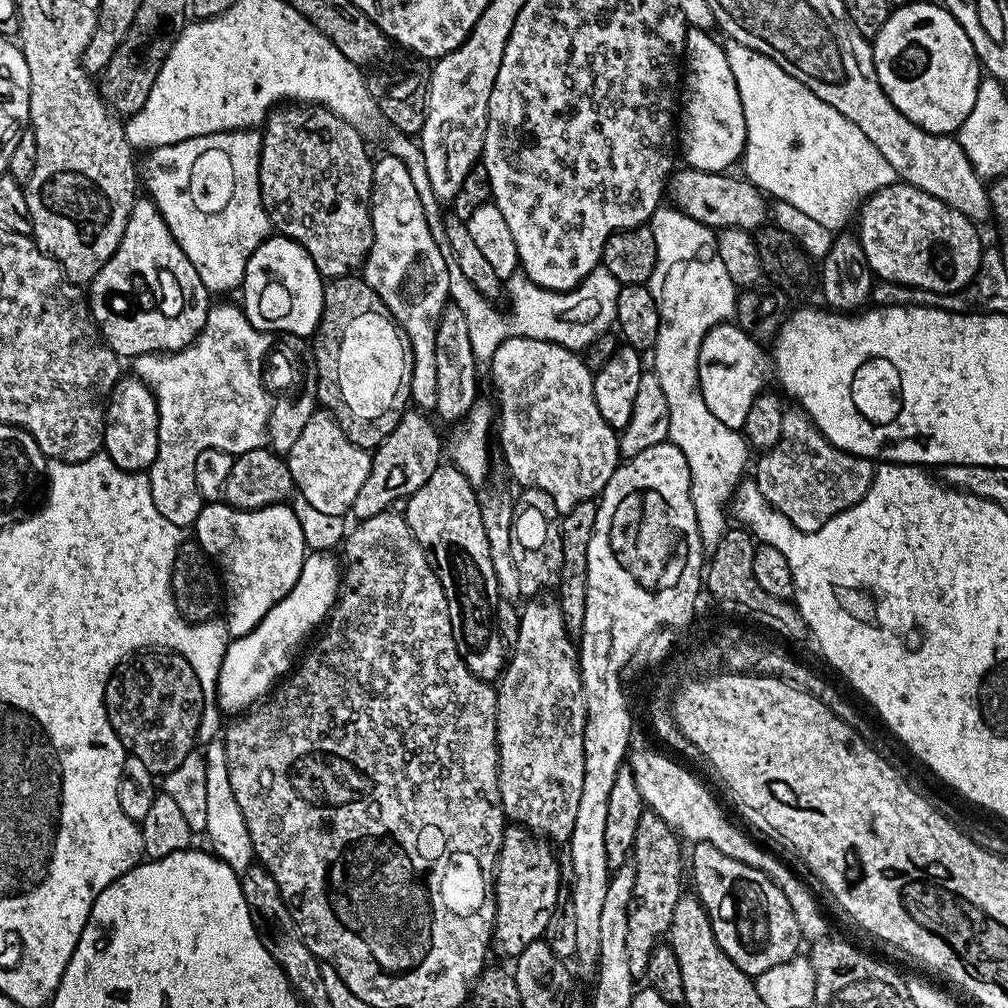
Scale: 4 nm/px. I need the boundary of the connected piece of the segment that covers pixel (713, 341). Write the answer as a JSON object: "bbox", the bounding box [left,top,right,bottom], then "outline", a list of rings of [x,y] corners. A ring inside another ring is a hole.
{"bbox":[698,322,765,430],"outline":[[[736,322],[715,324],[702,338],[698,354],[698,378],[702,398],[710,406],[710,414],[726,426],[740,430],[754,398],[765,391],[764,352],[761,345]]]}

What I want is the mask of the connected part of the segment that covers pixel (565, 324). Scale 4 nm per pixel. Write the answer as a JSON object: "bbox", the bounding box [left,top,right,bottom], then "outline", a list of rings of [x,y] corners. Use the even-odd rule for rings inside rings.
{"bbox":[444,254,622,361],"outline":[[[448,254],[444,261],[448,267],[448,294],[451,303],[457,304],[466,314],[466,326],[470,326],[470,346],[474,346],[477,361],[491,361],[494,350],[506,338],[525,336],[535,340],[548,340],[564,348],[587,350],[590,342],[613,327],[616,318],[616,303],[622,285],[603,266],[597,266],[583,282],[569,292],[555,292],[538,286],[530,277],[517,274],[506,282],[506,296],[512,299],[512,309],[500,313],[493,301],[483,296],[462,274],[457,260]]]}

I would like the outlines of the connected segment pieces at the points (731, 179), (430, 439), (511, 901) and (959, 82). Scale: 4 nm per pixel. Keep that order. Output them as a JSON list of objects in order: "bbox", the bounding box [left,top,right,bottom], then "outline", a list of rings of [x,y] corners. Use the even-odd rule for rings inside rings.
[{"bbox":[666,166,770,230],"outline":[[[687,166],[677,167],[666,185],[666,192],[670,200],[672,196],[671,203],[676,209],[713,230],[763,228],[770,216],[769,201],[764,201],[765,193],[747,178],[732,175],[728,172],[707,172]]]},{"bbox":[350,410,440,521],"outline":[[[420,410],[405,411],[395,430],[372,452],[370,474],[366,474],[366,482],[362,482],[362,490],[358,490],[358,498],[354,498],[350,509],[357,521],[389,511],[395,500],[403,501],[415,494],[427,482],[428,476],[440,467],[440,436],[424,416],[427,415]]]},{"bbox":[492,826,562,956],"outline":[[[523,826],[504,829],[502,846],[496,859],[496,927],[492,929],[495,951],[497,948],[504,956],[520,956],[530,942],[541,939],[556,905],[562,899],[560,864],[552,848],[551,843],[541,842]]]},{"bbox":[871,4,982,136],"outline":[[[904,4],[897,12],[896,9],[889,11],[887,22],[871,41],[871,46],[878,82],[903,116],[927,132],[943,136],[959,132],[962,122],[966,122],[966,114],[974,110],[974,98],[978,98],[982,69],[966,30],[947,7],[940,5],[939,8],[936,4]]]}]

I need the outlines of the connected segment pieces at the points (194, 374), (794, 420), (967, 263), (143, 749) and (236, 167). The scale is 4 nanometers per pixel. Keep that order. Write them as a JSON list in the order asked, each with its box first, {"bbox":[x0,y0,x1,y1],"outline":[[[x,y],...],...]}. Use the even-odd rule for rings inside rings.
[{"bbox":[131,303,272,529],"outline":[[[213,303],[208,309],[208,320],[194,343],[187,344],[185,348],[180,349],[178,352],[151,352],[150,354],[131,357],[131,375],[138,380],[143,380],[152,389],[152,396],[158,406],[158,454],[154,458],[151,468],[147,469],[146,475],[150,482],[150,494],[154,498],[154,506],[158,506],[158,514],[162,514],[162,518],[166,518],[166,522],[174,522],[174,526],[182,529],[195,525],[202,507],[202,501],[198,486],[194,482],[194,462],[198,462],[198,454],[202,454],[202,450],[224,448],[232,453],[233,457],[237,457],[246,450],[265,447],[268,438],[268,419],[272,413],[272,404],[270,399],[268,400],[267,390],[264,389],[264,355],[268,352],[268,340],[269,337],[265,333],[259,332],[246,318],[243,307],[236,305],[235,308],[232,304]]]},{"bbox":[754,406,874,532],"outline":[[[792,406],[785,411],[782,418],[781,437],[773,448],[767,449],[764,456],[756,464],[754,479],[758,490],[762,490],[762,498],[776,511],[782,513],[796,528],[803,532],[812,532],[820,528],[830,518],[834,518],[842,510],[854,506],[866,494],[866,490],[872,484],[874,471],[873,461],[865,456],[855,456],[849,452],[843,452],[833,446],[828,439],[814,426],[814,422],[808,417],[808,413],[799,407]]]},{"bbox":[858,182,982,292],"outline":[[[897,182],[873,192],[859,205],[859,210],[858,239],[868,267],[879,279],[931,292],[961,292],[972,283],[980,268],[982,243],[976,233],[977,225],[966,214],[954,210],[954,206],[918,190],[912,184]]]},{"bbox":[104,650,206,778],"outline":[[[144,650],[139,654],[133,654],[124,659],[112,672],[112,677],[108,679],[108,685],[104,691],[104,705],[106,706],[106,714],[110,718],[110,726],[114,730],[114,734],[119,738],[125,746],[127,755],[138,758],[146,765],[146,770],[150,770],[157,777],[163,778],[167,776],[170,770],[174,770],[174,766],[182,766],[182,758],[186,758],[197,747],[197,738],[199,728],[199,720],[206,715],[206,701],[204,699],[204,691],[198,682],[198,678],[194,674],[194,670],[190,666],[190,662],[186,662],[186,658],[182,658],[177,652],[171,650]]]},{"bbox":[142,130,270,294],"outline":[[[241,130],[190,138],[151,149],[147,153],[148,165],[142,168],[142,184],[148,187],[147,195],[158,206],[170,234],[174,234],[186,258],[198,270],[198,278],[202,278],[212,294],[243,285],[250,254],[270,235],[268,215],[260,197],[260,137],[259,131]]]}]

